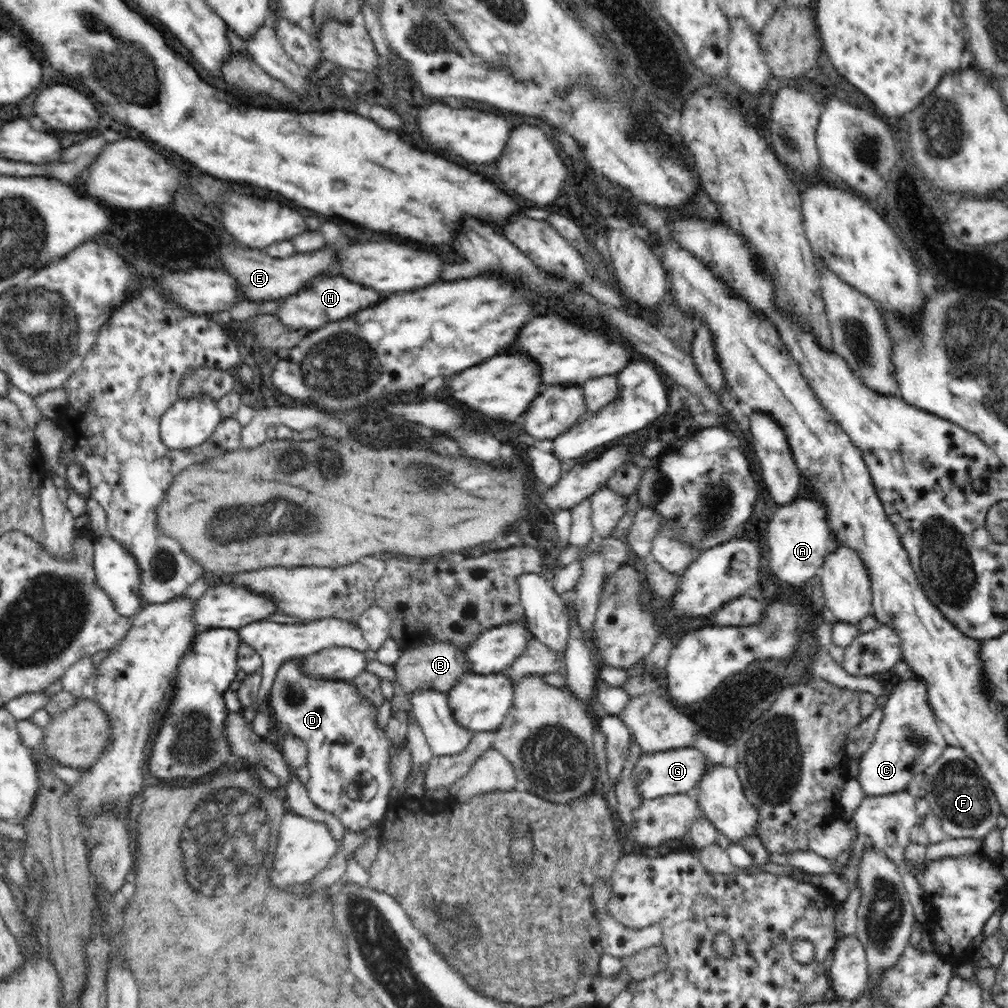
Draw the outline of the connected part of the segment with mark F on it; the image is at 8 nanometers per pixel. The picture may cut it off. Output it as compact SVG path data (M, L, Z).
M948 745L938 760L926 768L923 774L925 799L929 810L942 823L945 837L983 838L997 826L996 819L1002 813L1001 806L998 806L999 802L975 760L964 749Z

